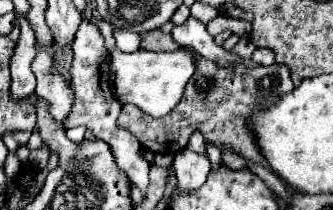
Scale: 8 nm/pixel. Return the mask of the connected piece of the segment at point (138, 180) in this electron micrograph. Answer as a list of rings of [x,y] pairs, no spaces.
[[[82,19],[80,28],[76,32],[76,38],[74,38],[74,44],[72,44],[72,50],[74,50],[74,60],[72,60],[72,68],[70,68],[70,82],[74,88],[74,102],[72,102],[70,114],[66,116],[63,123],[65,129],[79,126],[79,124],[84,124],[86,128],[90,128],[98,140],[104,140],[110,146],[118,168],[122,168],[122,172],[128,178],[132,178],[132,182],[136,186],[140,186],[142,192],[146,192],[149,186],[150,166],[139,155],[140,144],[138,144],[138,140],[134,140],[134,136],[130,136],[130,132],[122,132],[116,126],[116,118],[118,118],[118,112],[122,110],[122,104],[118,104],[114,100],[114,94],[110,88],[108,64],[110,64],[112,56],[110,56],[110,50],[104,46],[104,36],[100,34],[100,30],[90,20]]]

